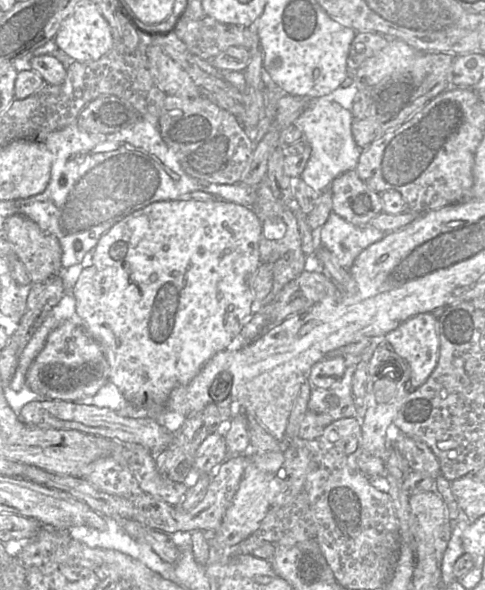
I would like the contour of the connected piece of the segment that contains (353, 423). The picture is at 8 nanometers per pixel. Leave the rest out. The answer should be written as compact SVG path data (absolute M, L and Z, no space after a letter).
M356 417L333 421L318 440L326 449L336 449L344 455L355 454L361 445L361 421Z

